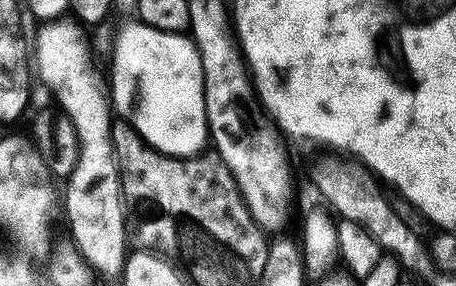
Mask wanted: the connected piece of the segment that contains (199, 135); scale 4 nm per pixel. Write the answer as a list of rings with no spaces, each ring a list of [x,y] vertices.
[[[133,20],[133,22],[125,25],[119,32],[115,40],[115,48],[113,50],[113,62],[111,64],[111,76],[109,72],[109,94],[112,101],[114,111],[126,122],[131,123],[135,128],[135,132],[152,148],[155,148],[167,156],[178,156],[180,158],[190,158],[198,155],[207,144],[209,138],[209,129],[207,126],[207,115],[205,114],[204,100],[204,71],[201,68],[201,58],[199,51],[195,46],[195,41],[183,32],[169,32],[161,28],[155,28],[150,24],[144,24],[143,21]]]

